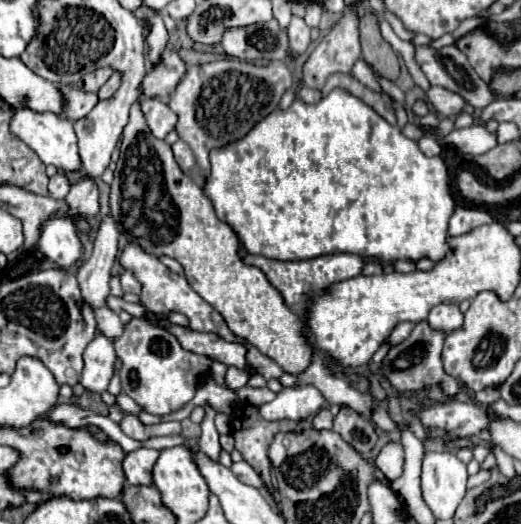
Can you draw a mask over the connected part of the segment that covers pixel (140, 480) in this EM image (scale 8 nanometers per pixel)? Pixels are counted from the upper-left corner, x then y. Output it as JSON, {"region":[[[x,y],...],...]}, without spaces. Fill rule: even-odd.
{"region":[[[138,448],[124,458],[124,474],[128,484],[134,486],[150,486],[152,484],[152,468],[154,460],[158,460],[160,452],[152,448]]]}

